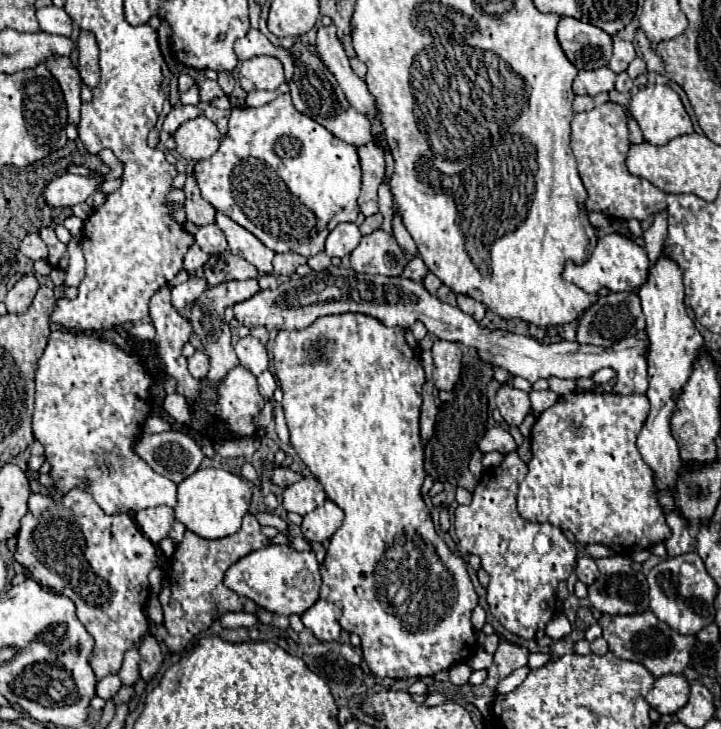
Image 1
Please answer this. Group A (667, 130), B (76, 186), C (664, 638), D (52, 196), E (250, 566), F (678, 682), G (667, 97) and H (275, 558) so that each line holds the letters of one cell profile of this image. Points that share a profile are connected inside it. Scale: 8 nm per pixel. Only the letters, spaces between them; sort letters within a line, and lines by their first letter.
A G
B D
C
E H
F

